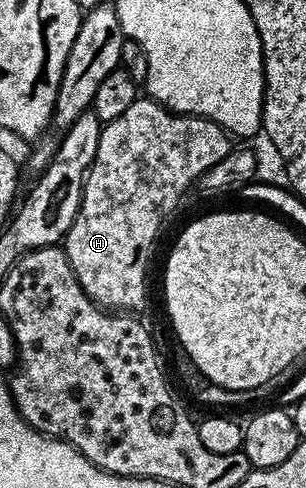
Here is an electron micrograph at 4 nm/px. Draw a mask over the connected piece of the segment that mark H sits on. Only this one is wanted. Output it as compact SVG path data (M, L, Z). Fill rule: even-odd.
M147 96L137 97L137 100L134 104L130 104L130 108L126 108L126 112L122 112L122 116L118 116L118 120L110 120L109 122L104 123L104 131L102 132L102 136L98 140L98 152L94 156L94 164L88 170L88 176L84 179L84 195L82 196L82 200L80 201L80 207L78 208L78 216L74 220L74 224L70 228L70 232L64 236L64 240L62 243L62 249L66 257L68 258L69 264L72 266L72 271L74 272L74 276L78 280L78 284L82 284L82 288L86 292L86 296L89 298L91 302L96 303L97 306L103 306L112 312L136 312L136 309L139 308L140 305L144 302L144 285L148 282L148 261L152 258L152 245L156 242L156 237L160 234L160 225L164 222L164 214L168 214L172 209L175 208L176 205L180 202L180 197L183 196L184 193L187 192L191 186L195 187L197 183L199 183L200 175L204 174L208 169L211 168L214 164L218 164L218 160L222 160L225 156L228 155L229 152L234 148L233 139L230 137L228 131L223 130L221 126L216 122L211 122L209 118L202 118L199 116L193 116L190 114L178 114L168 109L167 106L164 106L161 102L155 102L153 98Z

